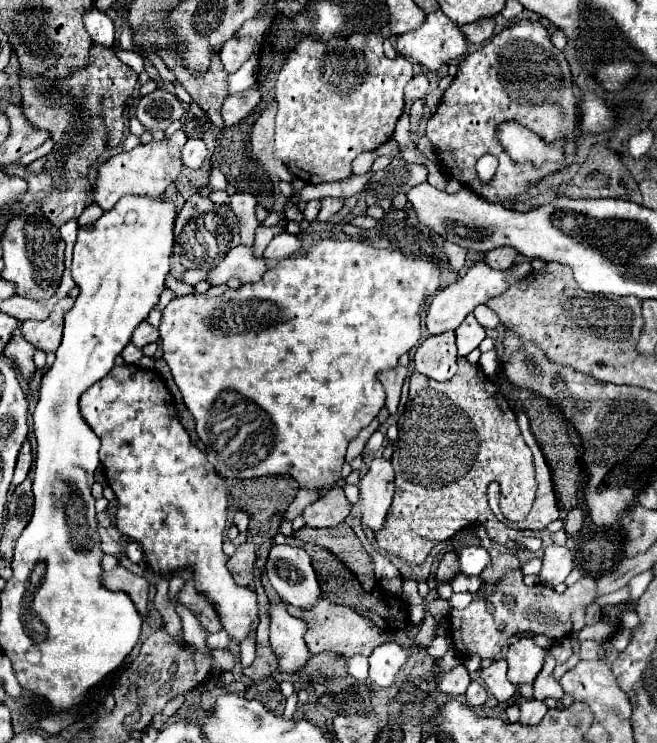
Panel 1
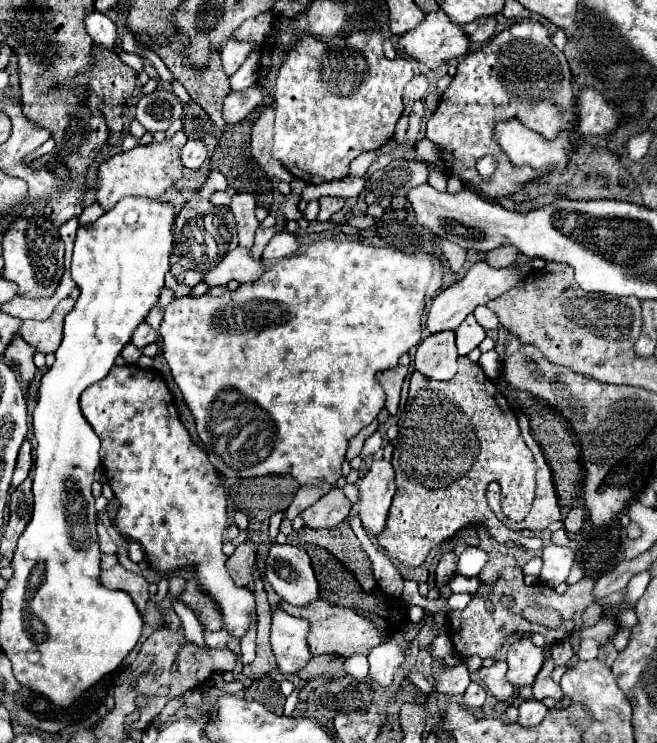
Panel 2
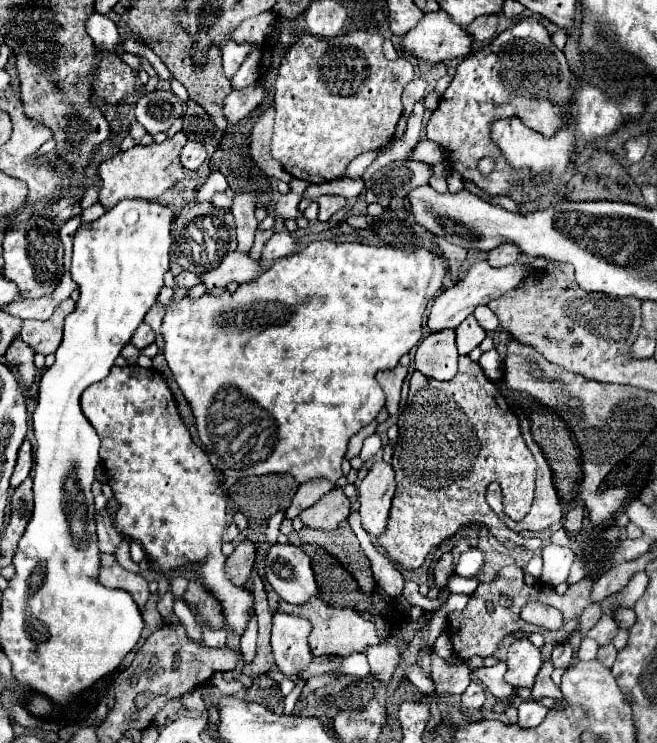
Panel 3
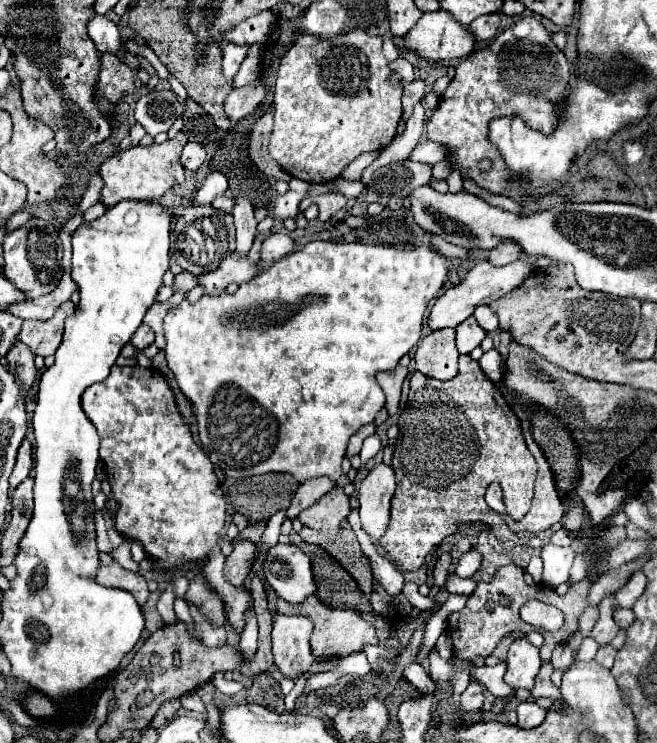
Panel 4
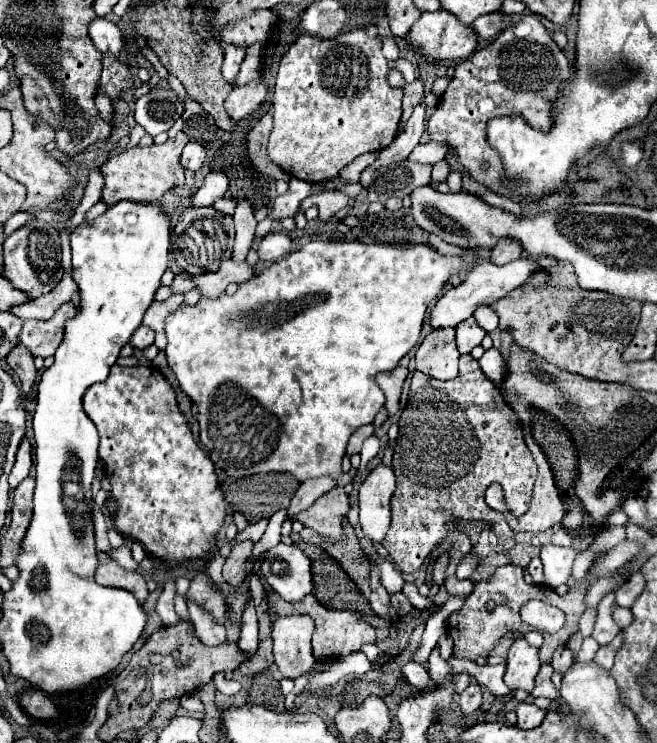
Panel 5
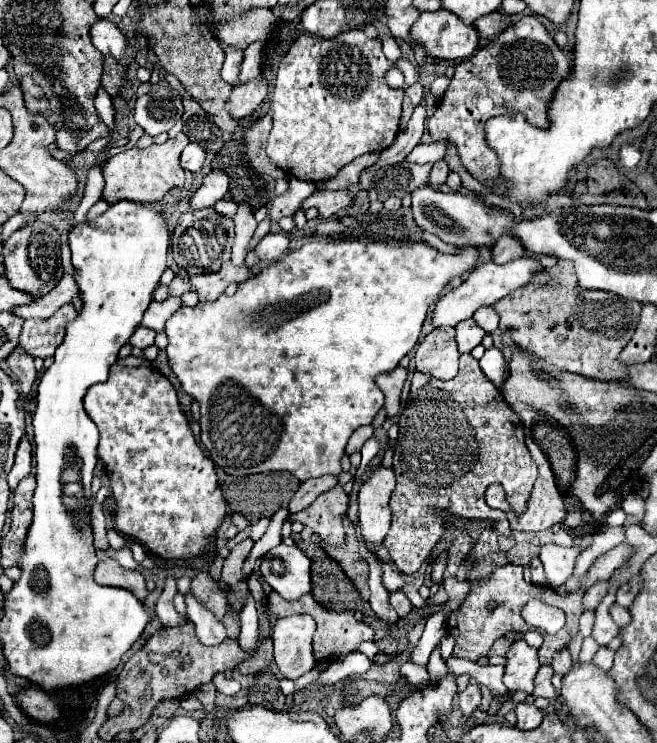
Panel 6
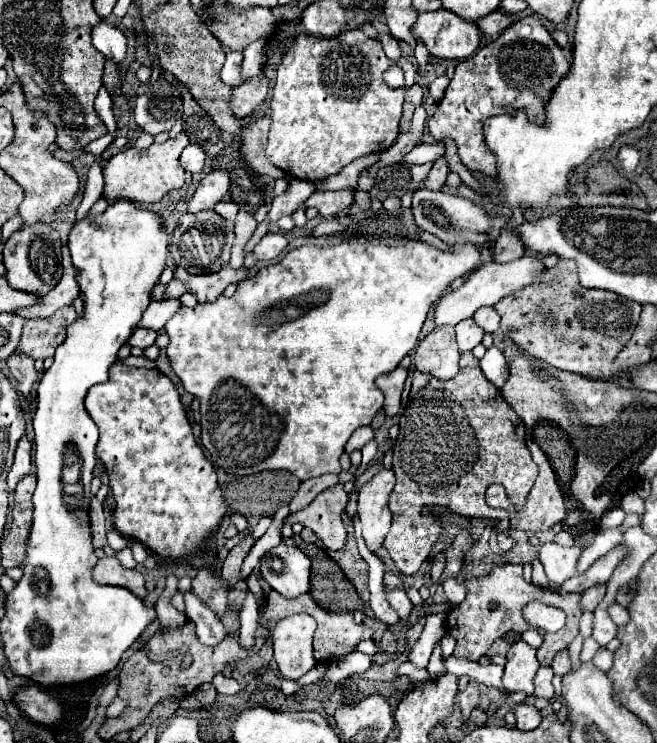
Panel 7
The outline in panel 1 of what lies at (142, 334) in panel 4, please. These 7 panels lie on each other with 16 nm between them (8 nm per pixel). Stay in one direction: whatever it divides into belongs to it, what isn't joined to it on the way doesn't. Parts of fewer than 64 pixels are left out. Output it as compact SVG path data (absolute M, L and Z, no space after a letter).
M148 322L140 324L140 328L136 328L136 332L132 336L132 344L138 346L138 348L144 348L146 344L156 342L156 340L158 340L158 330L152 328Z

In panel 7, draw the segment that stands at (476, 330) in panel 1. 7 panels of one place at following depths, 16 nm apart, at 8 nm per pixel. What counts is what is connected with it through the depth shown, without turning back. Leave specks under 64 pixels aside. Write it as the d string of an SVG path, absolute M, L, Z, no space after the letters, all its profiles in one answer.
M472 318L456 324L456 340L458 340L458 350L460 352L472 350L476 344L480 344L482 336L484 336L484 330L476 328Z

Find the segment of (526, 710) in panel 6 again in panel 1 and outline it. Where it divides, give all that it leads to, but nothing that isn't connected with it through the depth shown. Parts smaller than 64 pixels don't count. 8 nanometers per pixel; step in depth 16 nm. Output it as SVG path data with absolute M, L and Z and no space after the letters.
M524 700L520 704L520 724L524 726L536 726L542 722L542 718L546 716L548 708L544 706L544 702L538 702L538 700Z

